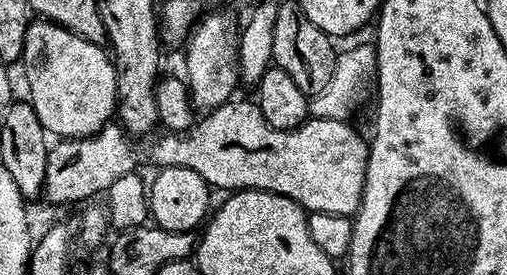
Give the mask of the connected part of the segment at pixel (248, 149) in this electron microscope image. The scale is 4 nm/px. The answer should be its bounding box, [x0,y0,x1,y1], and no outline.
[148,100,369,215]

